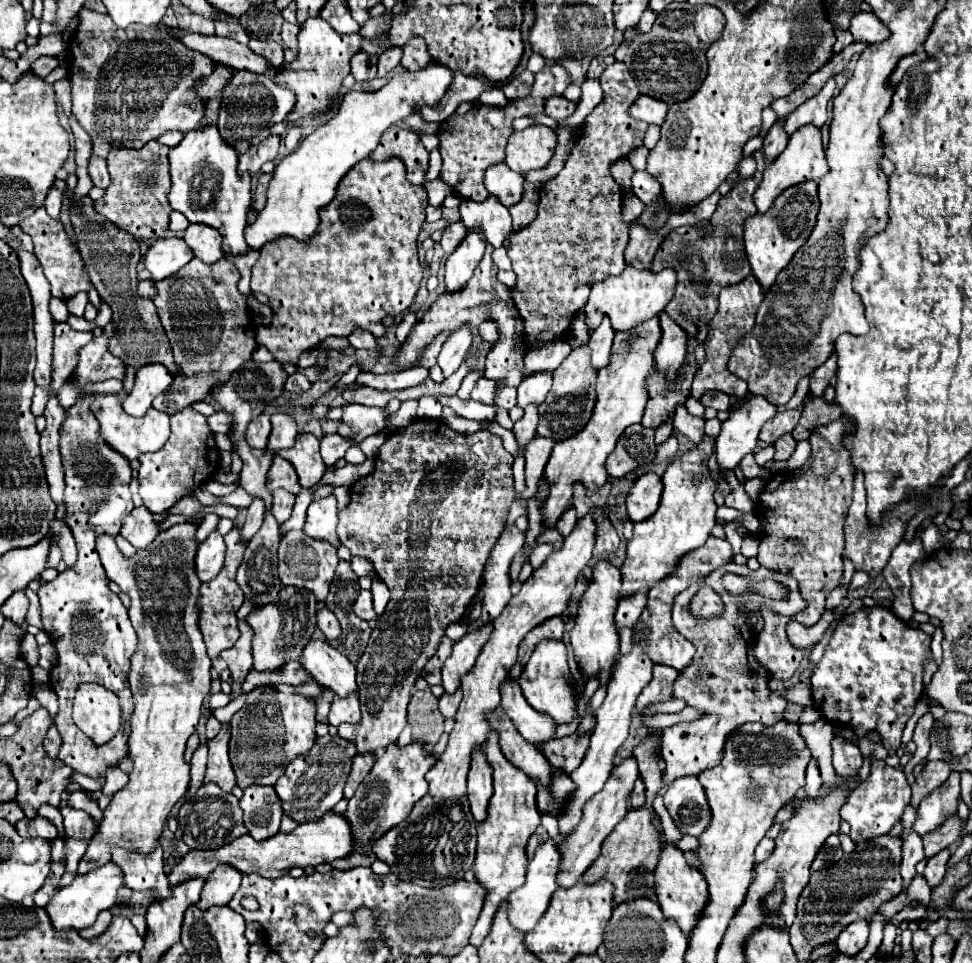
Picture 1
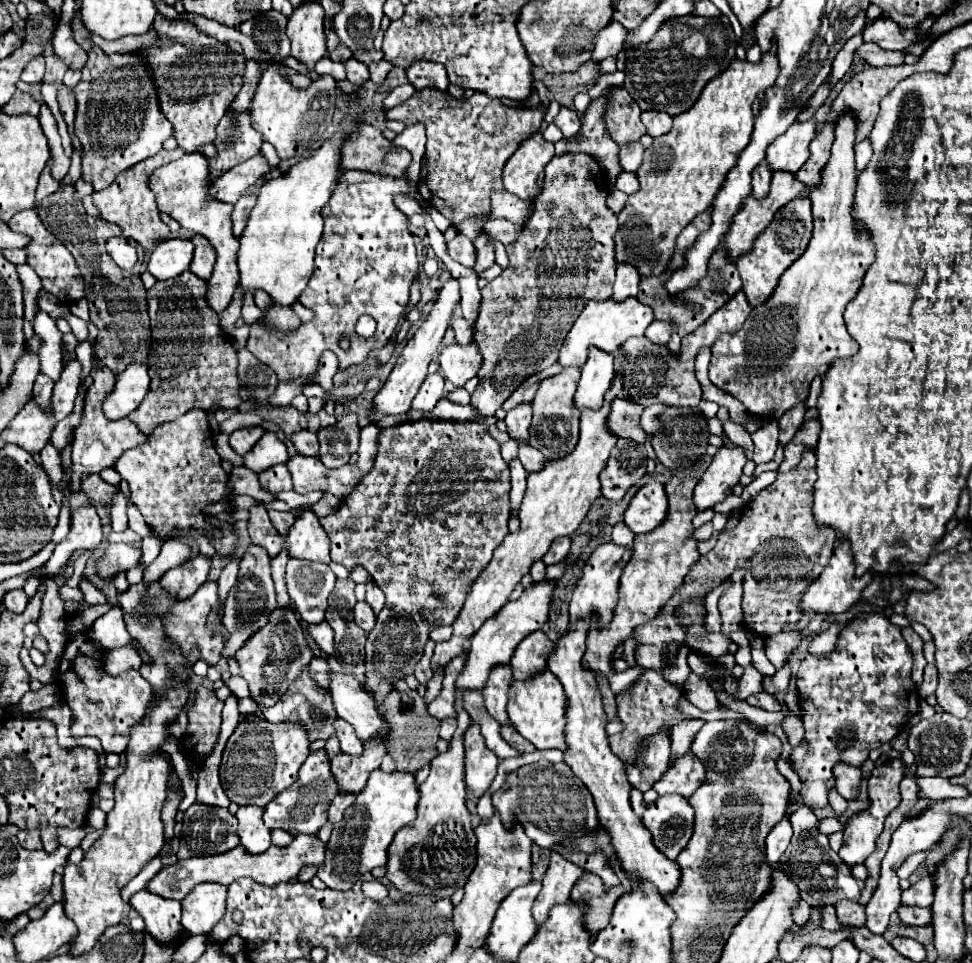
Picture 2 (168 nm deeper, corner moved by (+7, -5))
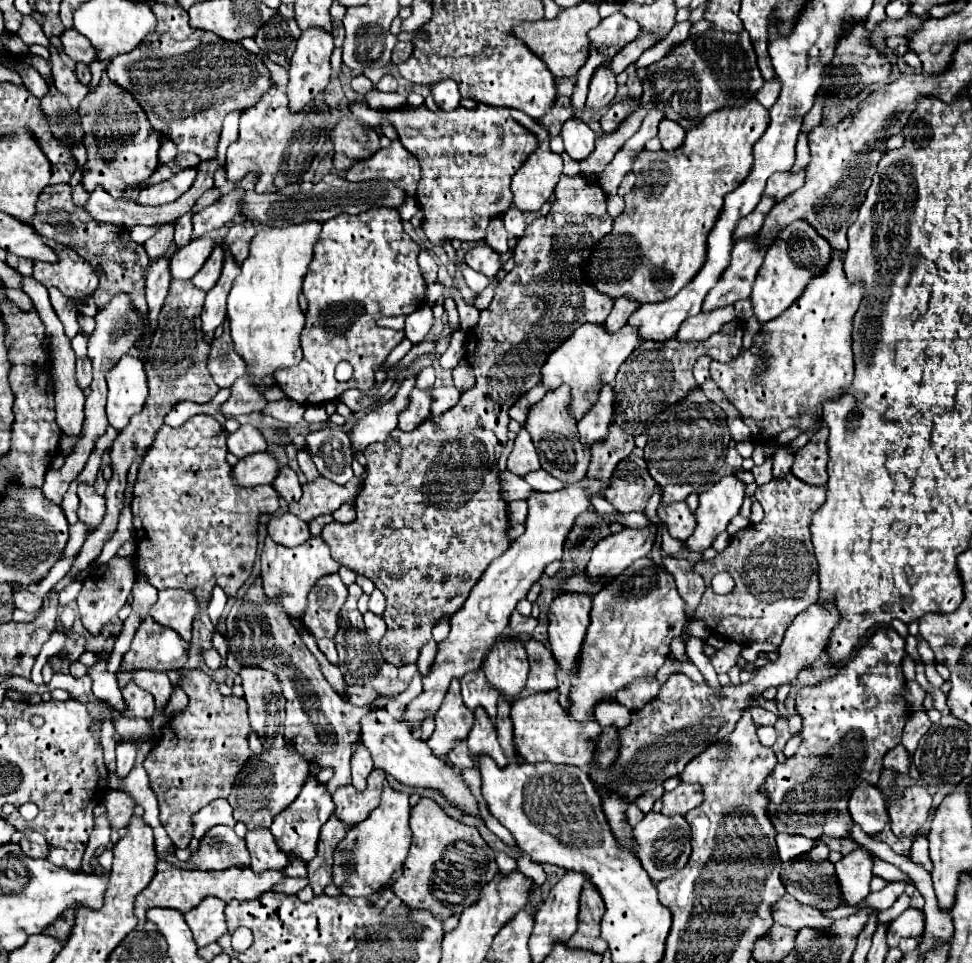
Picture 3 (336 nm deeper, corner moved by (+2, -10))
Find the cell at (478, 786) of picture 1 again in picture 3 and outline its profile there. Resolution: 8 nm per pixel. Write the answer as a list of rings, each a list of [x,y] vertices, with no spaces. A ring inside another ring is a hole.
[[[483,708],[475,710],[475,724],[467,736],[467,746],[471,750],[473,760],[477,760],[477,752],[487,752],[499,766],[507,764],[507,758],[497,740],[495,726]]]

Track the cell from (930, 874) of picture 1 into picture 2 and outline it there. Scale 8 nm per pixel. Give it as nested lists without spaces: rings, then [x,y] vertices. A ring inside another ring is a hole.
[[[932,875],[922,877],[920,881],[910,885],[910,889],[902,893],[902,903],[908,903],[908,905],[930,907],[932,899],[934,899],[934,877]]]

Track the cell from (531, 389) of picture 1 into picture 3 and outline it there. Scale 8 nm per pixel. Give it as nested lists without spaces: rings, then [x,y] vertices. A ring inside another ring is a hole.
[[[521,428],[515,440],[515,448],[507,458],[507,470],[519,478],[525,478],[529,472],[539,470],[539,468],[541,466],[539,466],[537,452],[533,448],[533,442],[529,440],[529,434],[525,432],[525,428]]]

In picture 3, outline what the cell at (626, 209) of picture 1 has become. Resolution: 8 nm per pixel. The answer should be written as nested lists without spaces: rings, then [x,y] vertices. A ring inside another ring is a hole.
[[[607,196],[607,212],[617,218],[621,212],[623,212],[625,204],[623,204],[623,198],[621,196]]]

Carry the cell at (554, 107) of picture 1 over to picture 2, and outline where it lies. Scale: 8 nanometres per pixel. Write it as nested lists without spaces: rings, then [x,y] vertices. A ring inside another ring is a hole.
[[[560,107],[560,113],[556,115],[554,125],[564,133],[564,137],[572,137],[580,129],[580,117],[578,117],[578,113],[574,109]]]

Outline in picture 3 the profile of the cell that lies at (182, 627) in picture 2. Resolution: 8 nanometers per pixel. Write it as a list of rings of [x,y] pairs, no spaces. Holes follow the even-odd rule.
[[[147,618],[145,622],[141,622],[129,652],[123,656],[121,668],[117,672],[117,684],[119,684],[119,688],[125,688],[129,682],[133,682],[133,672],[141,670],[141,668],[149,668],[149,670],[157,670],[157,672],[181,670],[187,662],[187,654],[189,654],[189,644],[185,644],[181,640],[181,636],[177,636],[177,632],[173,632],[171,628],[161,628],[155,620]]]

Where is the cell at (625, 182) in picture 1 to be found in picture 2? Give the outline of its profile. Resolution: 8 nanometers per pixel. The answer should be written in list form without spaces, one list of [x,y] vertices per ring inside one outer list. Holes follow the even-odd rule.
[[[604,95],[590,103],[586,113],[582,115],[582,127],[576,137],[564,137],[554,145],[556,145],[556,155],[564,155],[564,153],[592,155],[598,161],[600,169],[604,171],[610,189],[614,189],[614,183],[622,173],[622,167],[618,163],[620,147],[608,137],[606,127],[602,123],[602,111],[604,111],[602,101],[604,101]]]

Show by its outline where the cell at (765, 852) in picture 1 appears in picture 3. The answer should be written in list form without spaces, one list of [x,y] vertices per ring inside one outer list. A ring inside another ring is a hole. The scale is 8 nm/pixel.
[[[777,834],[775,838],[777,848],[779,848],[779,858],[785,860],[795,860],[815,848],[815,840],[809,840],[805,836],[789,836],[789,834]]]

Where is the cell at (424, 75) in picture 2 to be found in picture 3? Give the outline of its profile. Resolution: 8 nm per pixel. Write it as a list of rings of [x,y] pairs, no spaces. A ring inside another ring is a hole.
[[[443,80],[443,82],[433,84],[431,96],[435,98],[435,102],[441,110],[455,110],[459,106],[459,100],[461,100],[457,84],[453,80]]]

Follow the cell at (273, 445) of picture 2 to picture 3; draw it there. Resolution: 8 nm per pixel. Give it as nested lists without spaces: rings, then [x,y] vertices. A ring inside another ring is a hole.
[[[269,452],[245,456],[235,466],[231,466],[233,484],[239,488],[271,484],[275,476],[277,476],[277,462]]]

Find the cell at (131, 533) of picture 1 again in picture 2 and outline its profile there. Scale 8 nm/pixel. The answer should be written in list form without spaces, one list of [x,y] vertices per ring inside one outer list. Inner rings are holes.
[[[124,543],[110,545],[106,549],[106,555],[98,561],[98,575],[102,575],[104,579],[110,579],[118,571],[128,571],[136,567],[140,557],[142,557],[142,551],[132,545],[124,545]]]

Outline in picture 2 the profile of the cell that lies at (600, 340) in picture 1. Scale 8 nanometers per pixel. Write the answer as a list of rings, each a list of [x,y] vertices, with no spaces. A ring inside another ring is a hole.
[[[590,347],[588,361],[582,367],[582,377],[576,391],[576,405],[584,407],[600,407],[604,391],[614,375],[614,355],[606,353],[598,347]]]

